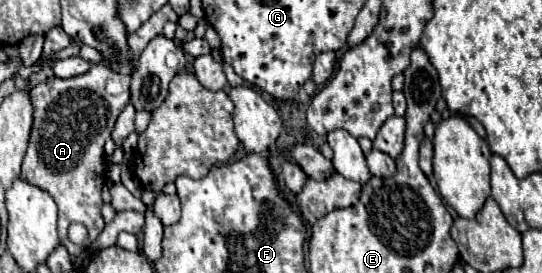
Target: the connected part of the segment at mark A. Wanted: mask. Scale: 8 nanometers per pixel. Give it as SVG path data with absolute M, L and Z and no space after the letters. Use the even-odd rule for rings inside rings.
M92 65L84 75L72 79L46 79L32 89L32 105L34 105L34 125L30 145L22 163L20 177L28 183L36 183L44 187L58 205L58 235L60 243L68 249L70 255L80 255L104 229L104 219L100 215L102 197L100 189L106 181L106 165L104 165L104 141L110 137L110 131L116 123L116 117L126 107L130 97L130 75L120 75L104 65ZM72 223L82 223L88 229L88 243L76 245L68 239L68 227Z

